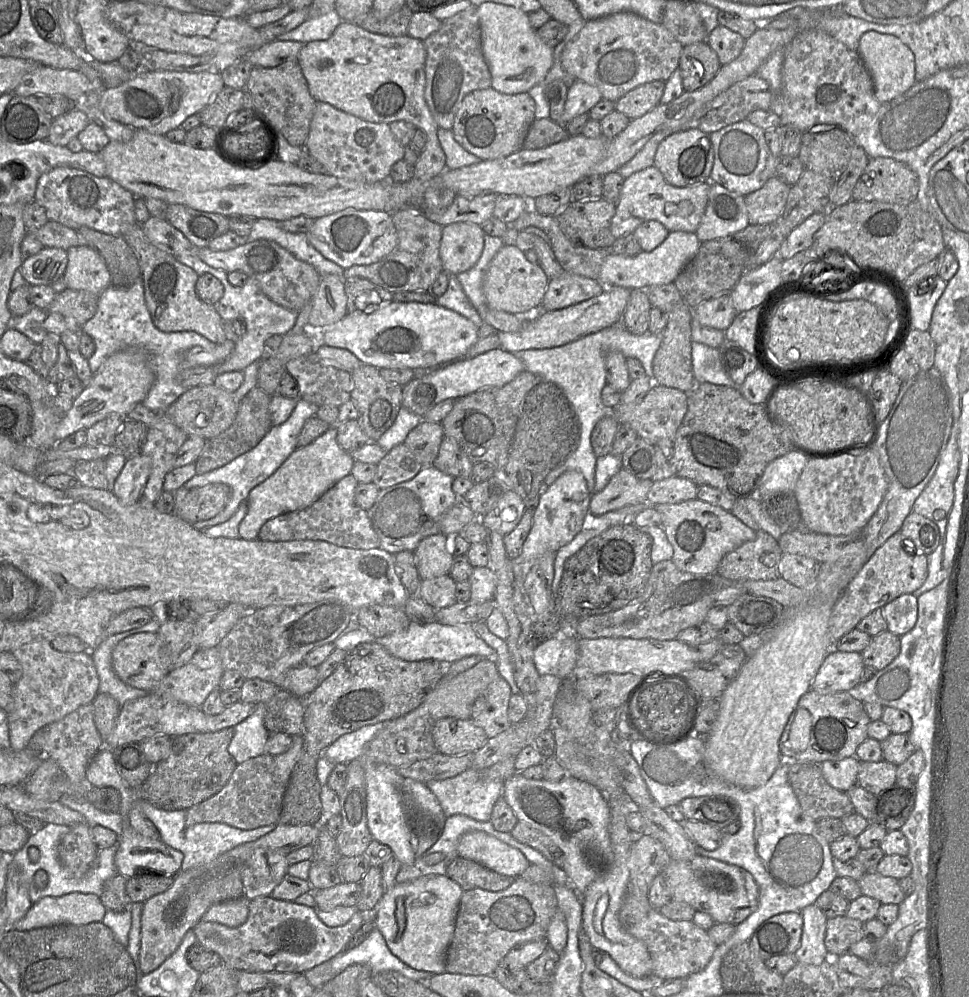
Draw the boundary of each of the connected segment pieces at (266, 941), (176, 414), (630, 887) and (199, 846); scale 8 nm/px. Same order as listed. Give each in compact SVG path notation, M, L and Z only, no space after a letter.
M266 896L249 901L248 918L236 928L200 921L192 930L197 944L218 954L222 964L235 971L304 974L344 952L368 915L357 911L346 924L328 927L318 918L316 908Z
M214 384L199 385L187 389L164 414L188 436L199 436L207 440L218 436L232 425L239 403L233 393Z
M647 834L636 836L629 857L630 877L619 911L621 927L645 943L652 960L652 974L664 980L686 978L702 970L717 946L710 938L708 930L697 926L692 920L670 920L650 904L650 885L668 862L667 851L659 840Z
M141 799L140 809L156 826L160 833L160 839L168 846L183 853L184 859L181 865L181 871L210 863L221 854L236 846L256 841L262 836L270 833L276 827L275 824L271 824L253 830L242 830L219 822L199 823L187 826L185 822L186 810L163 810Z

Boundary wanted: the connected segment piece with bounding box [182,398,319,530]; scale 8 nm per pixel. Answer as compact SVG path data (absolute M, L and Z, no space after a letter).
M301 398L297 399L295 409L281 425L272 426L260 443L249 452L235 458L228 464L202 475L195 475L182 487L193 489L212 483L223 483L230 487L231 498L225 508L215 517L192 524L197 530L221 524L232 517L240 503L248 498L249 492L258 484L269 478L297 449L297 439L305 422L313 417L319 407Z

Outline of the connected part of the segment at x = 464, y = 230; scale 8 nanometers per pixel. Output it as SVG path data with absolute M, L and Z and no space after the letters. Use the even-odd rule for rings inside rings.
M472 222L443 226L439 247L443 271L457 275L472 268L481 257L484 235L481 225Z

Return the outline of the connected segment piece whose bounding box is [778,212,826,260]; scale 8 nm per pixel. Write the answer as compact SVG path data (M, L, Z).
M817 212L806 218L784 239L778 250L778 256L782 260L786 260L800 251L809 249L813 243L814 234L824 224L825 220L826 212Z

